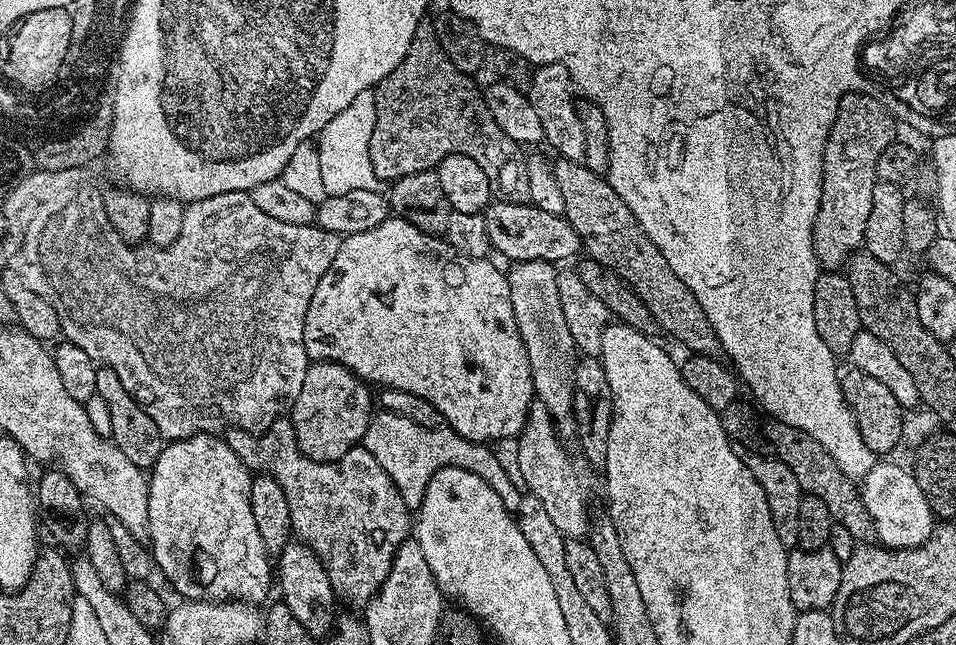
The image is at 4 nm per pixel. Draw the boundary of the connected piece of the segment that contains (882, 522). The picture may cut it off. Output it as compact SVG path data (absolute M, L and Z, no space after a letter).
M878 462L859 481L860 497L872 519L872 531L875 539L883 547L916 548L924 544L934 527L934 513L922 486L918 486L915 475L900 464Z

